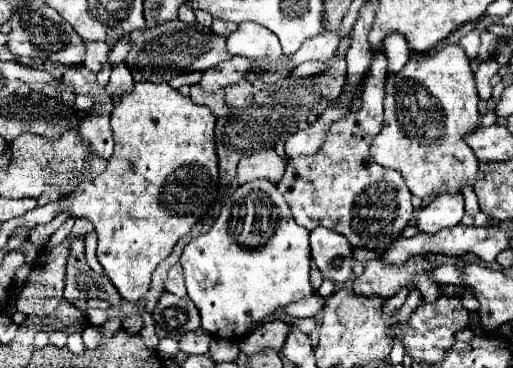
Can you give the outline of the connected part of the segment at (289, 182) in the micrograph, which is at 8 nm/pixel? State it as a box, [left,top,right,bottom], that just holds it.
[276,51,414,249]

